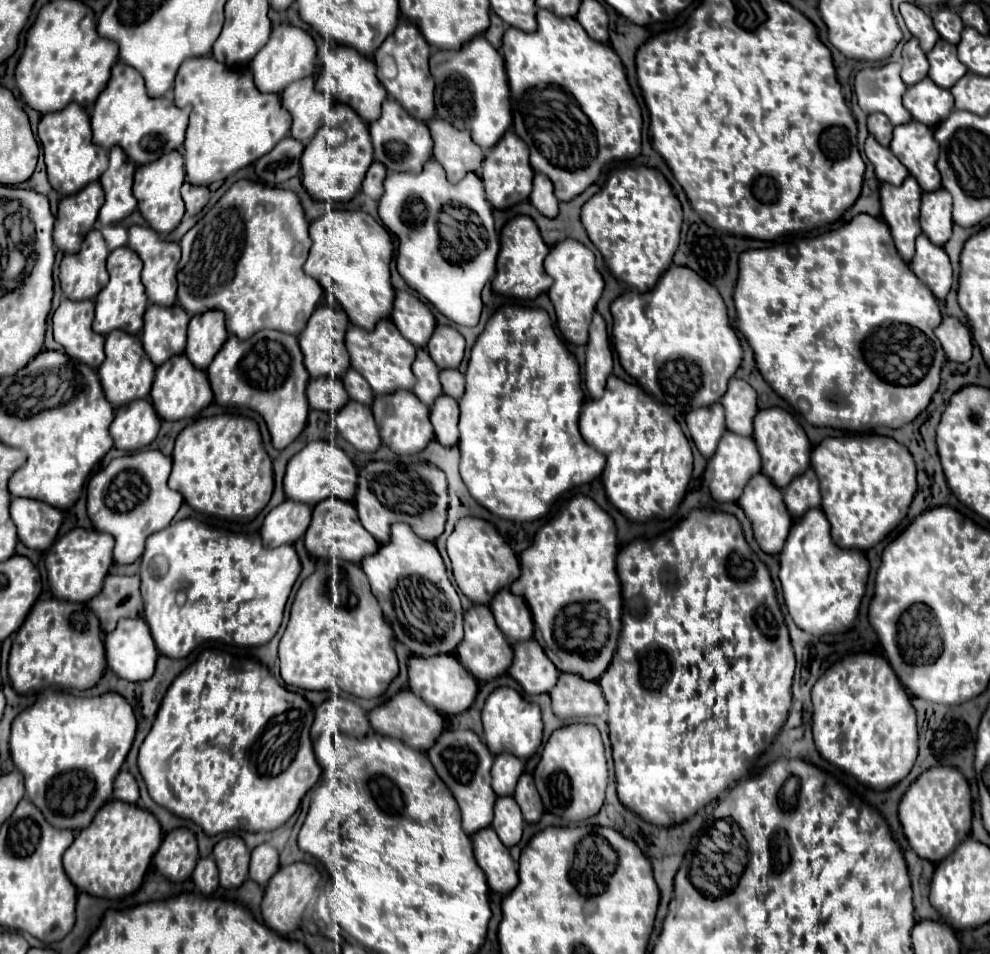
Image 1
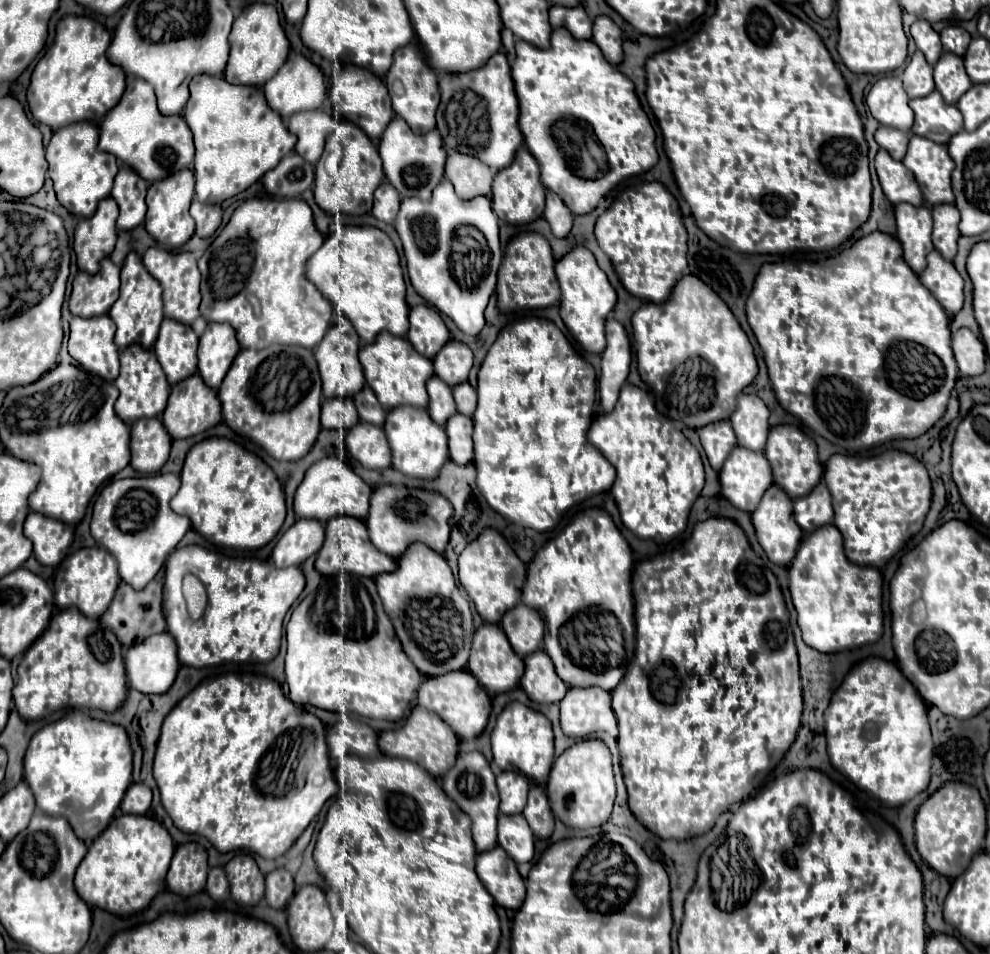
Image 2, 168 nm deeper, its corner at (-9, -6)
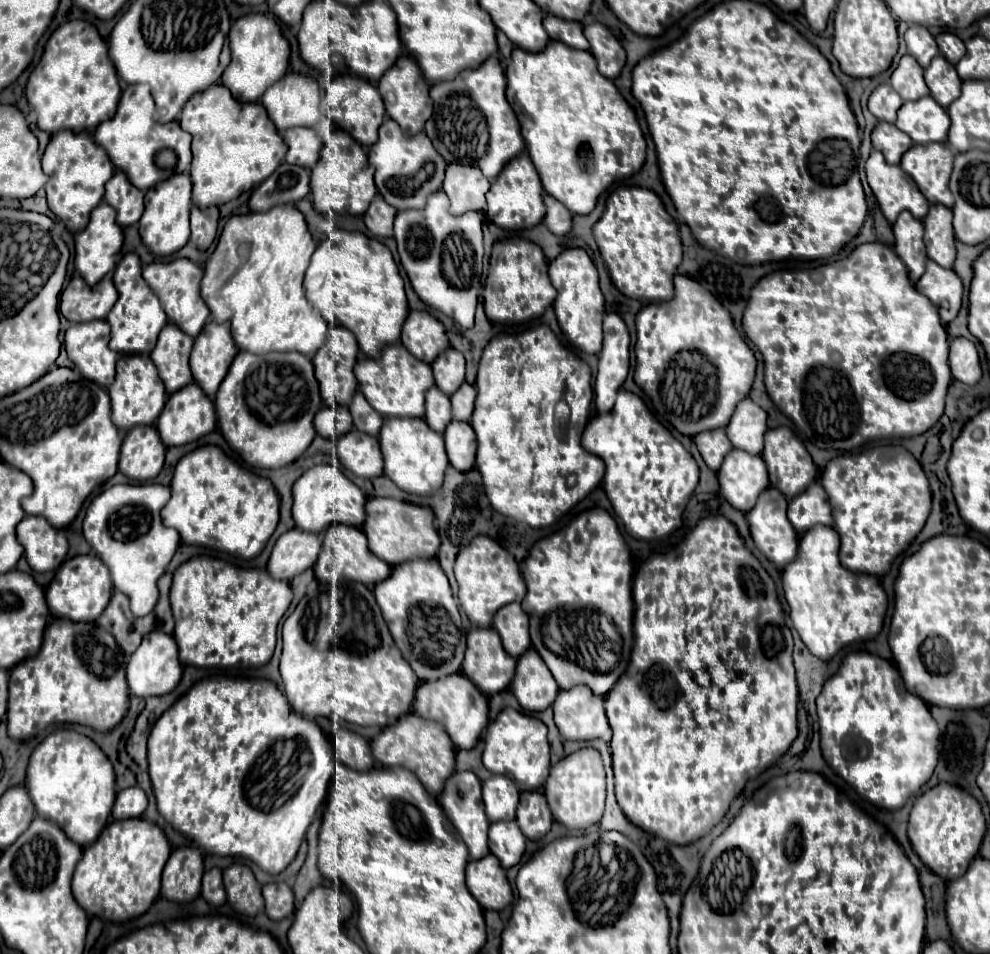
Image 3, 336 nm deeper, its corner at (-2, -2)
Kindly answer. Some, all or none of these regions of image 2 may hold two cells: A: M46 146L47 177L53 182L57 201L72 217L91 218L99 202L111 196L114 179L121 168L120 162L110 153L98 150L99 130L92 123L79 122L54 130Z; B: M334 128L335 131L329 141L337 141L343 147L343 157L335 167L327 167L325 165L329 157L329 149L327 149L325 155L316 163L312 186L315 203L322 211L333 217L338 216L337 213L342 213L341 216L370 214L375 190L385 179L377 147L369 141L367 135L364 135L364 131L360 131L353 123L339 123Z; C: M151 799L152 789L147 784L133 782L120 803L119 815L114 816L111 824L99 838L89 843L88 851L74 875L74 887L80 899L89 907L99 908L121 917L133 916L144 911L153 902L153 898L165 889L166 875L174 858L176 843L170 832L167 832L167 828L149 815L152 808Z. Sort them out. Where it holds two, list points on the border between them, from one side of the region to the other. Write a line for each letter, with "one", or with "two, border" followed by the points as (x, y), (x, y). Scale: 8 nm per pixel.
A: one
B: one
C: two, border (119, 813), (134, 814), (148, 815)

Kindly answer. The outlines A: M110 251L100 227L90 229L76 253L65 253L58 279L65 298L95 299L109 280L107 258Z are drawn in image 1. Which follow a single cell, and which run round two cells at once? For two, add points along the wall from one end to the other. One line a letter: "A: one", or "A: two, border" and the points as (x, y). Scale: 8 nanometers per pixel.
A: one

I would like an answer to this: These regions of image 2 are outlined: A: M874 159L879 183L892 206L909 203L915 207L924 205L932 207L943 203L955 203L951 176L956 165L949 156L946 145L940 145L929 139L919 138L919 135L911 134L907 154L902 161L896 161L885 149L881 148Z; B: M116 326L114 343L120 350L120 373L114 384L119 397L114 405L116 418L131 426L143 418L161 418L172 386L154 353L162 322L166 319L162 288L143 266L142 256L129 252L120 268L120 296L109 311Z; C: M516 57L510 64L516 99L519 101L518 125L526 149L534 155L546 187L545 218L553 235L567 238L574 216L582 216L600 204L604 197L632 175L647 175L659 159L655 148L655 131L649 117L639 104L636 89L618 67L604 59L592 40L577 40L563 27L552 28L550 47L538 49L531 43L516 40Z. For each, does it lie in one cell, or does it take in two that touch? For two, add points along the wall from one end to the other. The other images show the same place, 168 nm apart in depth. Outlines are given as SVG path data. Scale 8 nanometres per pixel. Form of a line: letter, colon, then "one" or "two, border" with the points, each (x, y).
A: two, border (902, 161), (902, 164), (914, 177), (925, 204)
B: two, border (120, 350), (131, 344), (138, 344), (153, 350)
C: two, border (546, 190), (552, 190), (573, 216)

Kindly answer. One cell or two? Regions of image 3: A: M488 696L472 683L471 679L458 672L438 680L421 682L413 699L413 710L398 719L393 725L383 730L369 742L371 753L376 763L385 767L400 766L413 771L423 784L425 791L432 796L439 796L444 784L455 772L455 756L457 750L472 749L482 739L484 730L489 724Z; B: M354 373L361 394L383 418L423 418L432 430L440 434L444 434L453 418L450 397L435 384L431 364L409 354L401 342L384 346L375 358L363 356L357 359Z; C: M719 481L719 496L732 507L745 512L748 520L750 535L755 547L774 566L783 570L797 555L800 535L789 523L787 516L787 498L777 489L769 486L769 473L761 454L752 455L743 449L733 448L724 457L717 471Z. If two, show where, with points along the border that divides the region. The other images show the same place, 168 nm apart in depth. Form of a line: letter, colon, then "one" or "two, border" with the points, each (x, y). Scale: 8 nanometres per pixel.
A: two, border (412, 711), (425, 718), (437, 721), (457, 749)
B: two, border (435, 384), (424, 394), (423, 417)
C: two, border (768, 485), (759, 494), (751, 508), (745, 512)

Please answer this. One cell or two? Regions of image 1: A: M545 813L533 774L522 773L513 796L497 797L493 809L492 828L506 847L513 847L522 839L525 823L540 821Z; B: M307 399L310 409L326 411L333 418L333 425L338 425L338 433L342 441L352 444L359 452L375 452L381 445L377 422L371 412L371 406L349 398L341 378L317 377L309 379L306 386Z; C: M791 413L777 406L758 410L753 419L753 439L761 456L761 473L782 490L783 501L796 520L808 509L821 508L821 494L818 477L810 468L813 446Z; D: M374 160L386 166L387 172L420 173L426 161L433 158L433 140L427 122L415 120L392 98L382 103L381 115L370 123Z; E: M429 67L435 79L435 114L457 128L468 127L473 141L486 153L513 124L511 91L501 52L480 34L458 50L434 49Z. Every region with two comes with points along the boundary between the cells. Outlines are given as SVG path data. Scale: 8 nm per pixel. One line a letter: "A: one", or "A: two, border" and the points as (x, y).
A: two, border (513, 795), (519, 811), (526, 822)
B: two, border (349, 398), (340, 408), (333, 417)
C: two, border (809, 466), (795, 477), (781, 489)
D: one
E: one

